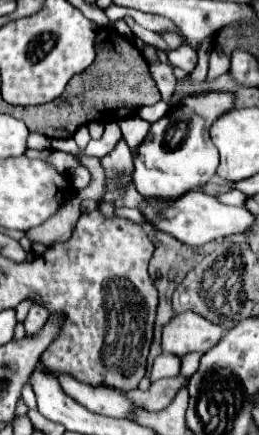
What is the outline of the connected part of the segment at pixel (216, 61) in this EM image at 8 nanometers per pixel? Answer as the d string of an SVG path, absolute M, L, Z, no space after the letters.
M212 49L212 53L210 53L210 69L208 69L208 77L206 79L208 81L218 79L220 75L224 75L228 71L228 67L230 67L230 59L224 57L224 53Z

